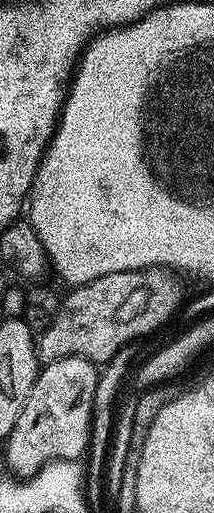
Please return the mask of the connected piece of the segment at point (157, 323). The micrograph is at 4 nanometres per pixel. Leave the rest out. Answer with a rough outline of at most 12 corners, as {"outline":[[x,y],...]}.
{"outline":[[166,268],[76,286],[40,363],[96,364],[159,330],[183,286]]}

